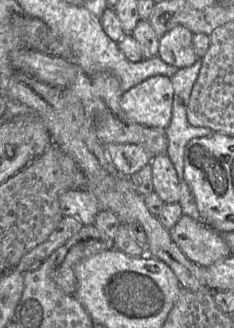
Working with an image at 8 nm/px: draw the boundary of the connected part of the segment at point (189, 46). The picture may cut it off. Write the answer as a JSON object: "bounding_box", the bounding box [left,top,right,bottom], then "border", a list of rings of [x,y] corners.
{"bounding_box":[158,25,197,69],"border":[[[177,25],[159,39],[158,57],[179,69],[188,68],[197,61],[193,45],[193,33]]]}

